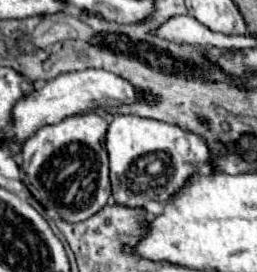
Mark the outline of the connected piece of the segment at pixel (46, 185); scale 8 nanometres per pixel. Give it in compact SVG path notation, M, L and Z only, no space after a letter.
M95 113L71 115L61 123L41 127L21 151L21 169L37 189L39 201L63 221L85 221L107 205L111 183L105 131L105 119Z

